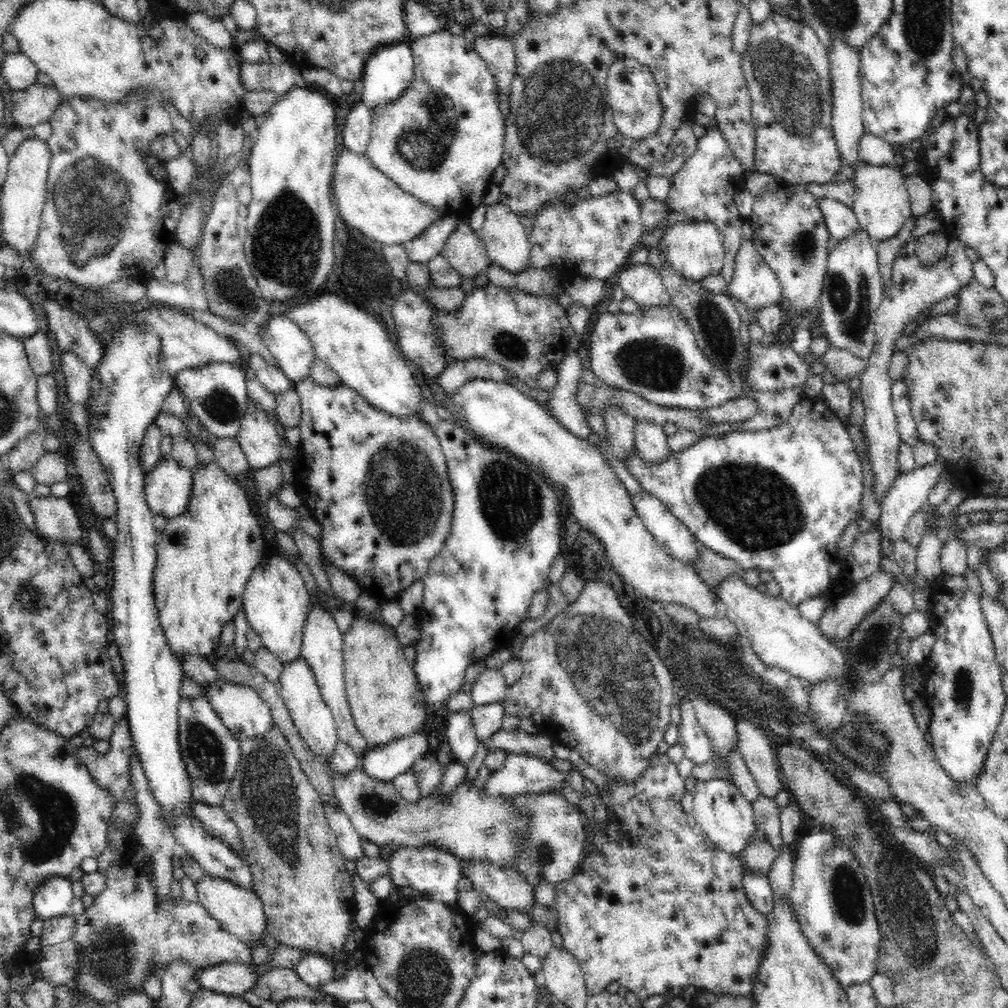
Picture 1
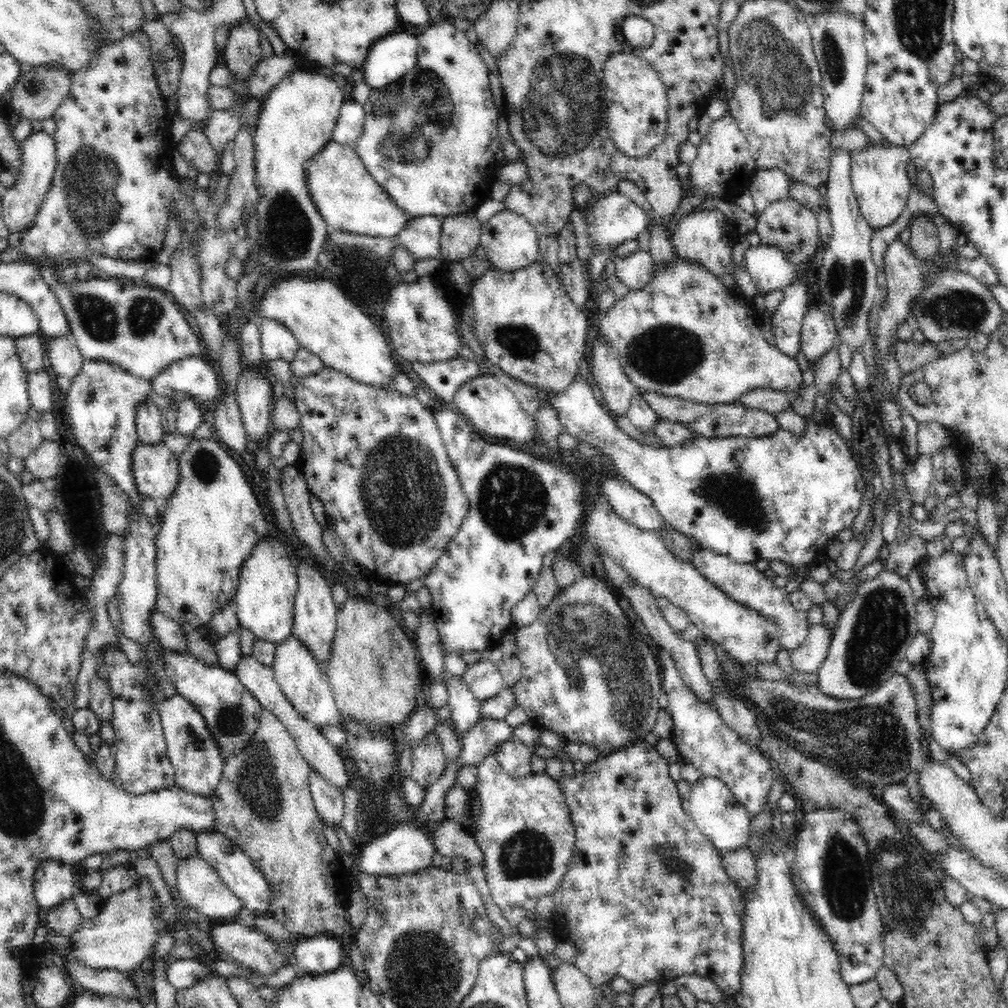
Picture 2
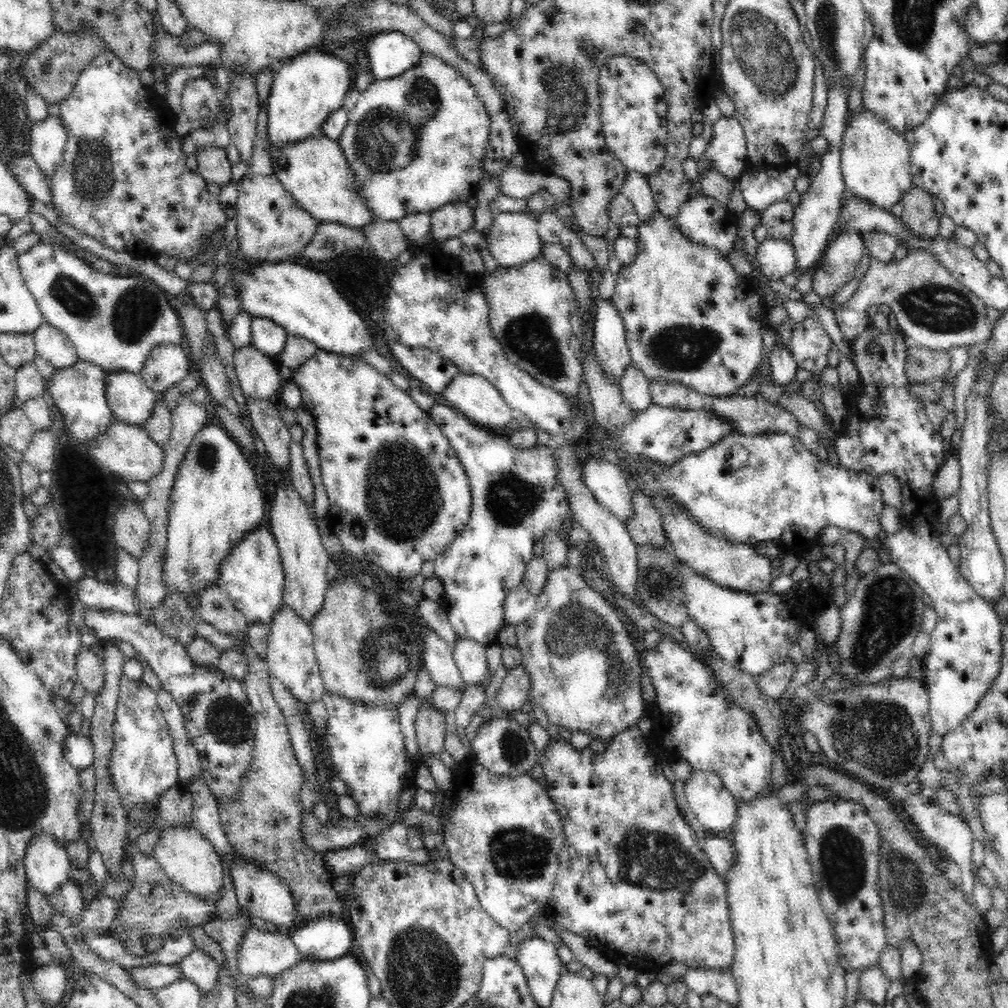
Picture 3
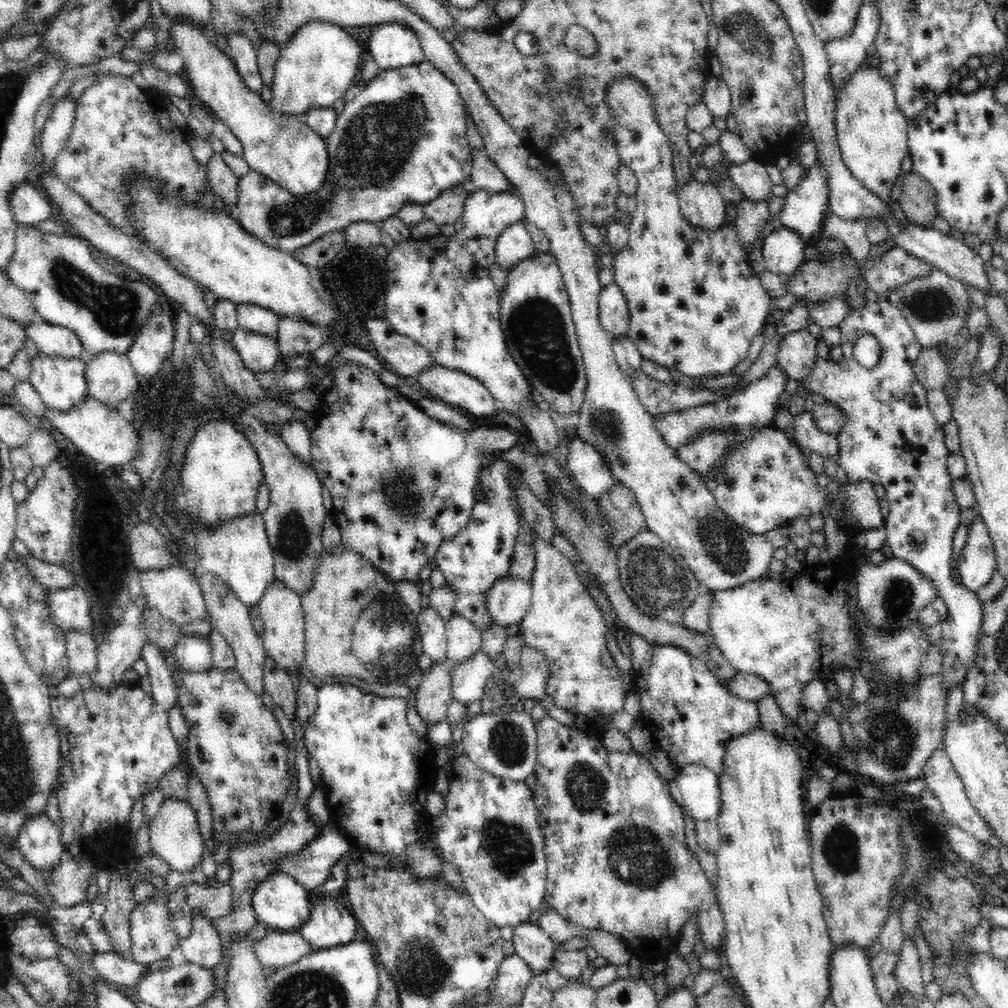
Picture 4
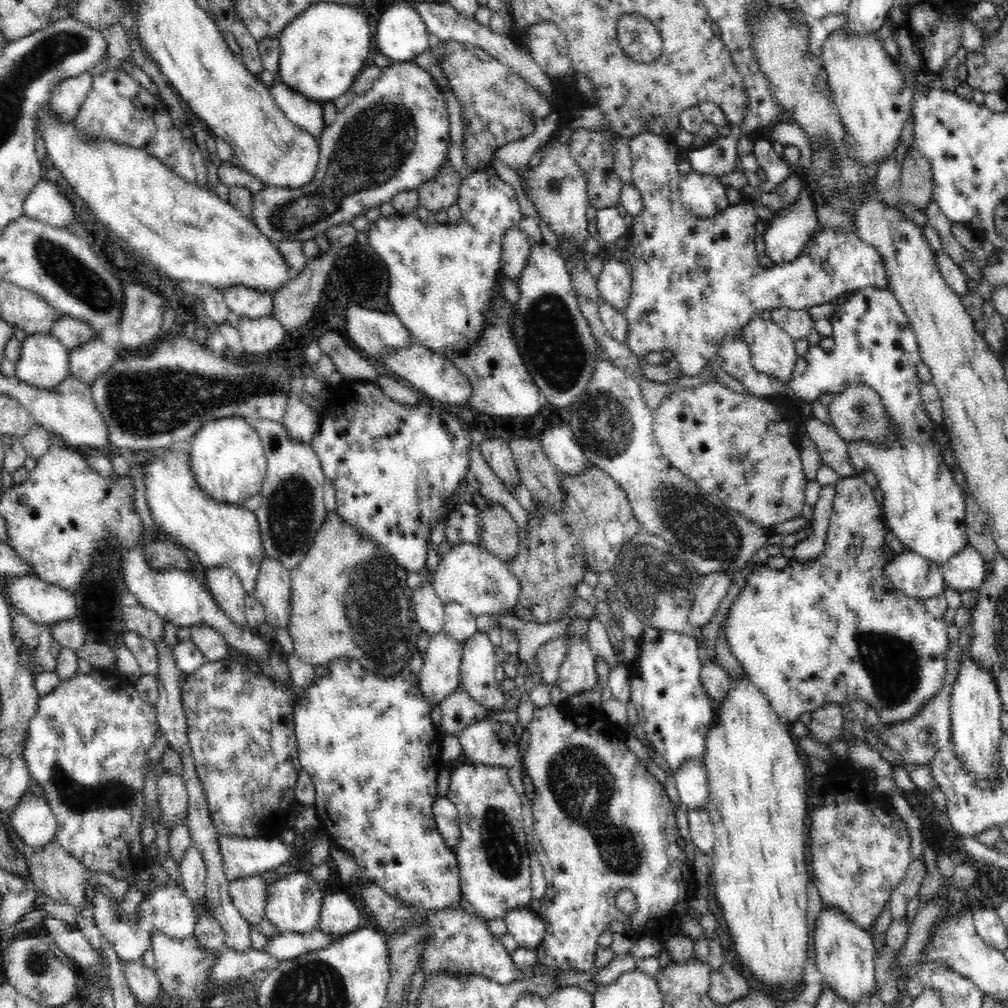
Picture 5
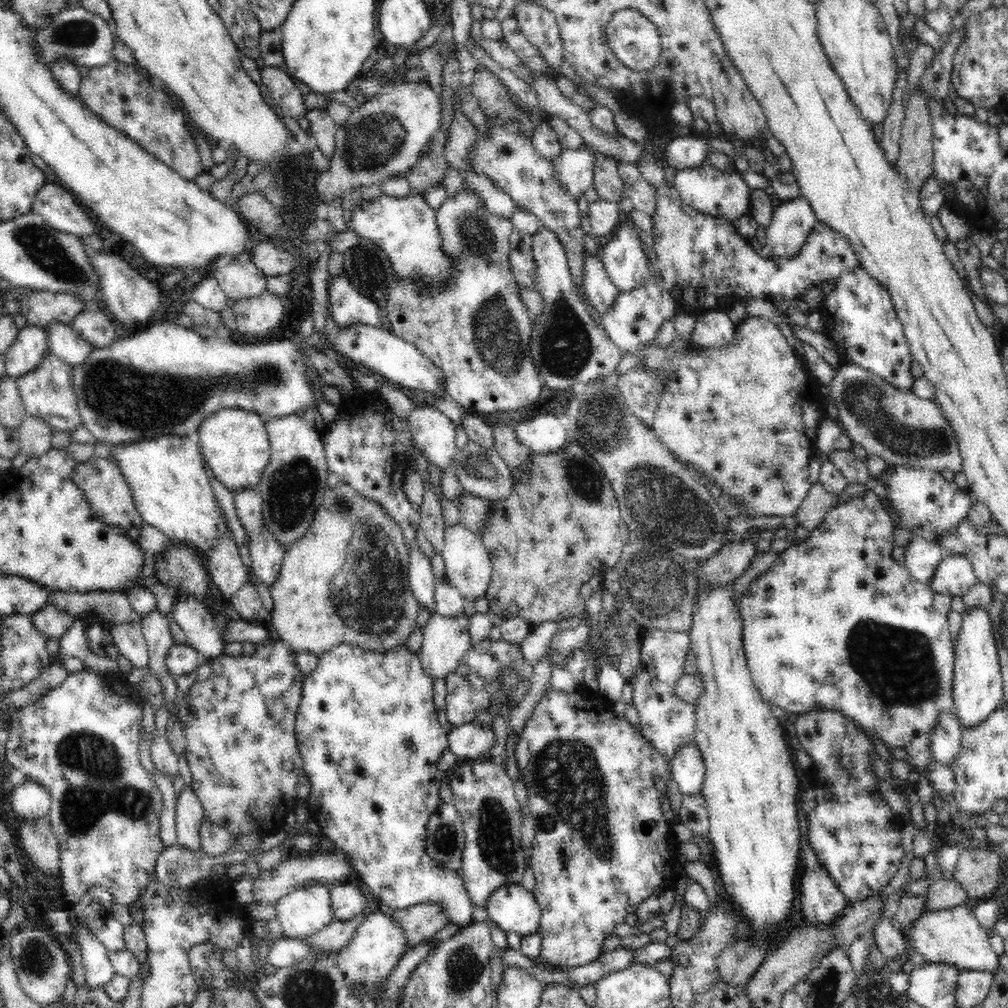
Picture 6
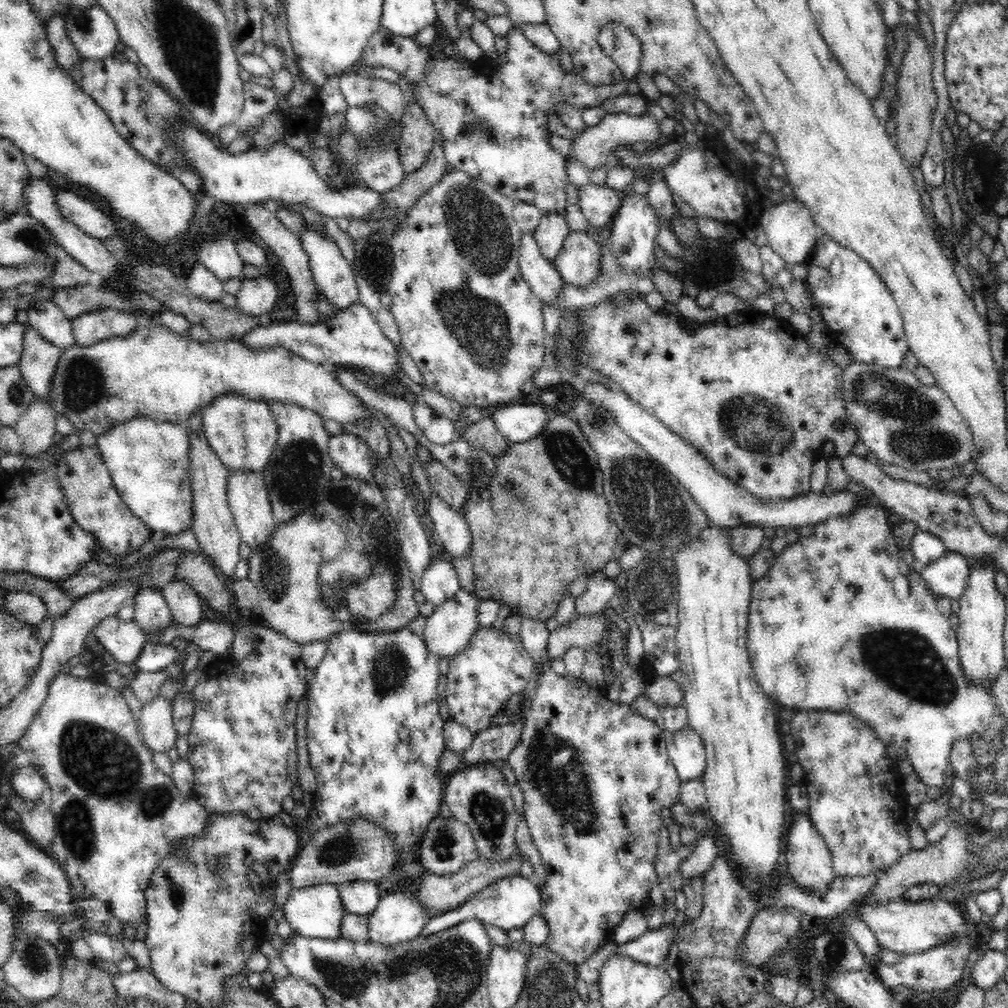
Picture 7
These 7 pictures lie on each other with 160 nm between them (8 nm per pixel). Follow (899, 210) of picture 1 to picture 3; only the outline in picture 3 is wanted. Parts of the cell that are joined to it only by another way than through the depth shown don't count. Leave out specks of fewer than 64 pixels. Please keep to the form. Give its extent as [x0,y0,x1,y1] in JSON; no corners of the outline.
[841,105,914,210]

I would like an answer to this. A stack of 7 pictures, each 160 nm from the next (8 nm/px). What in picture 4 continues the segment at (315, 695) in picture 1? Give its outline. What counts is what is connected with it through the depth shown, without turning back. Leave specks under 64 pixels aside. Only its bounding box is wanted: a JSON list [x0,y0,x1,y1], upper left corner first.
[258,578,306,672]

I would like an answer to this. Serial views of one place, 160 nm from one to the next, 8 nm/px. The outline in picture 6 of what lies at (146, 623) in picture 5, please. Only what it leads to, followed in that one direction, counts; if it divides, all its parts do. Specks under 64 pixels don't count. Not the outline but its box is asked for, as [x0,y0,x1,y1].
[49,589,143,624]

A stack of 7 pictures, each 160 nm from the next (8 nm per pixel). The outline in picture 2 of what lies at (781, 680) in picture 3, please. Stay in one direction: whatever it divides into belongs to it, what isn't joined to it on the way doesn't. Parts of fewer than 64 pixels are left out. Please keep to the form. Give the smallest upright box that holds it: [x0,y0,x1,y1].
[789,621,836,673]

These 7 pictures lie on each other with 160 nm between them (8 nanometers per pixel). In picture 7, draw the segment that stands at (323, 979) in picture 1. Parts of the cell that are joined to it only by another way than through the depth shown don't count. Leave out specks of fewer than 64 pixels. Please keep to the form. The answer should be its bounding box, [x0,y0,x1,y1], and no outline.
[337,880,380,915]

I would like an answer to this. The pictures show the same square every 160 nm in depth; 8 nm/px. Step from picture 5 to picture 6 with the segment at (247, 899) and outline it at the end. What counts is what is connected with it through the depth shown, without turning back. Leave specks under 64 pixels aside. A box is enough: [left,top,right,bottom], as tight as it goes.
[252,846,357,905]

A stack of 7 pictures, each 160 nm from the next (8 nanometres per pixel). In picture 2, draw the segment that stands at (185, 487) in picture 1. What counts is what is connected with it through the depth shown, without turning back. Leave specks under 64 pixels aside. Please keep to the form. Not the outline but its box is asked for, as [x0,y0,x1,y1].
[131,441,179,504]

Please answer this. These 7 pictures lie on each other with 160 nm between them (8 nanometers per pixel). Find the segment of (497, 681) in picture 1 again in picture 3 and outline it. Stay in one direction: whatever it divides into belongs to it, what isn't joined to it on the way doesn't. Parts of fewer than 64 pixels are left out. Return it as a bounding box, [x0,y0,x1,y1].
[452,638,492,690]

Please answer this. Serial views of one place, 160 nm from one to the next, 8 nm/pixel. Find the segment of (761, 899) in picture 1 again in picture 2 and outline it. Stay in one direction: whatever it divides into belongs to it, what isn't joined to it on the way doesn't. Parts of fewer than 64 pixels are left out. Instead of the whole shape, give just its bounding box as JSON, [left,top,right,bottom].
[720,847,756,890]

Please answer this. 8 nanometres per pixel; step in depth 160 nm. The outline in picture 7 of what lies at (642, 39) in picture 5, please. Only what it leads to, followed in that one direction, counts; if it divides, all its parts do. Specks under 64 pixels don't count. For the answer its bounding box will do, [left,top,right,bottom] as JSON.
[358,22,642,215]

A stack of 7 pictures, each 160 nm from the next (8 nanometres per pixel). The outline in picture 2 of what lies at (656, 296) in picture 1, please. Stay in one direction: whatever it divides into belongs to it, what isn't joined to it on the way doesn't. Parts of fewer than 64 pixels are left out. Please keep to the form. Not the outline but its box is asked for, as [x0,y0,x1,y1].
[614,248,654,290]

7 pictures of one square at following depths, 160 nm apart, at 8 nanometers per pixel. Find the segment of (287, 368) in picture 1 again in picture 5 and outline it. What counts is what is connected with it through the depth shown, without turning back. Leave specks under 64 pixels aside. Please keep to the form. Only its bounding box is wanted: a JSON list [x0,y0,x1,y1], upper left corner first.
[221,286,273,319]

